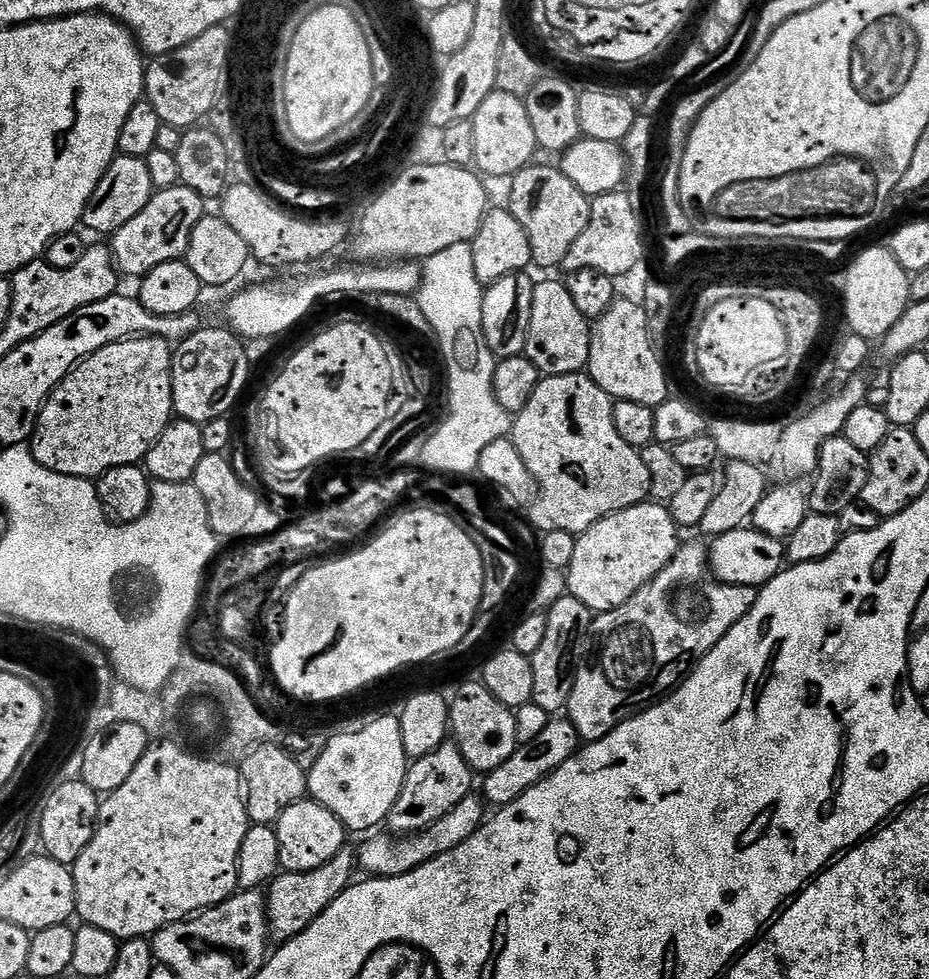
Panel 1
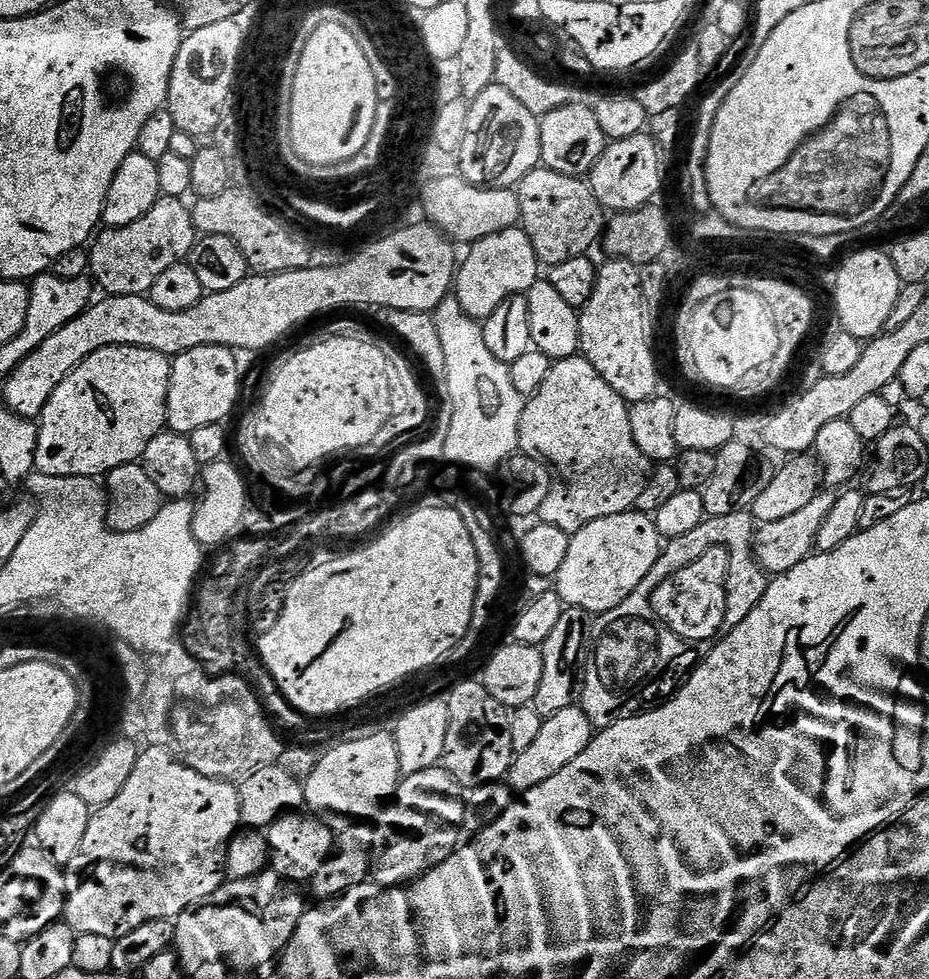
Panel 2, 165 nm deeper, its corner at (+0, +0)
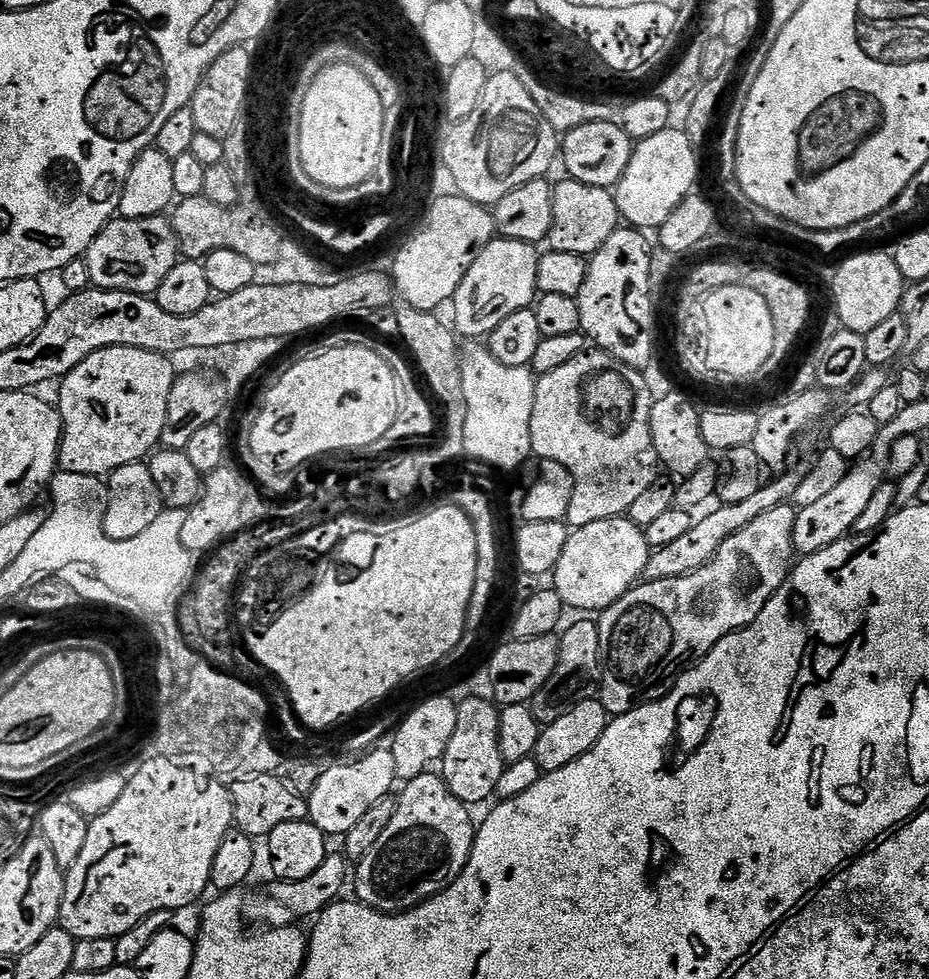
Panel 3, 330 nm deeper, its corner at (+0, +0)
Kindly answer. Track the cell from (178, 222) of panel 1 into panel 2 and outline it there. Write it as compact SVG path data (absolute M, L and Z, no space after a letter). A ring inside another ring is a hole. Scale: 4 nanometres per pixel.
M161 196L160 201L146 215L138 218L138 222L130 222L130 226L121 228L105 227L91 241L88 252L91 279L98 285L99 291L101 288L104 291L101 293L108 296L142 296L151 293L154 282L158 282L158 277L165 270L170 270L170 266L175 264L183 264L191 257L197 239L198 233L192 221L191 207L184 200Z

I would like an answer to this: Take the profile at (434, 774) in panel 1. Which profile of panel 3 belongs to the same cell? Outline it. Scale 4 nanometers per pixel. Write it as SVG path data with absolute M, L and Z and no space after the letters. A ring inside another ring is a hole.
M429 770L424 772L421 776L415 776L412 780L407 781L399 789L398 799L396 802L396 809L394 810L394 818L390 818L390 826L386 826L386 830L382 830L382 834L378 837L378 842L374 842L374 847L370 849L370 854L366 854L360 859L354 868L354 884L356 880L356 892L354 892L355 899L362 904L369 904L372 908L377 908L380 912L407 912L410 908L417 908L422 902L426 902L431 896L437 896L442 890L446 890L459 878L462 870L466 866L466 862L472 853L472 843L476 841L477 825L472 824L472 816L469 805L463 804L458 798L454 798L454 794L446 786L443 775L437 774L435 771Z

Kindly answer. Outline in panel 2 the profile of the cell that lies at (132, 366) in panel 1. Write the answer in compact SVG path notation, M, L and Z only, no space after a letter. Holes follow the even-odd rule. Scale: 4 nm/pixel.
M119 344L98 350L90 354L72 371L65 380L50 394L46 402L44 411L38 417L38 431L36 434L36 463L34 465L37 473L41 472L41 477L48 476L86 476L93 478L107 477L118 466L123 464L135 464L141 459L150 446L150 442L159 432L165 431L168 422L168 391L170 390L170 374L172 373L172 360L163 356L160 352L155 352L149 348L139 348L133 344Z

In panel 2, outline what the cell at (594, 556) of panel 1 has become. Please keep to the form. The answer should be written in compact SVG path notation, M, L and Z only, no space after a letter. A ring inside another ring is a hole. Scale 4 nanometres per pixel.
M635 510L598 518L571 533L571 537L570 550L566 550L566 562L562 562L554 577L554 591L564 599L567 607L581 608L593 614L603 614L618 606L640 585L642 578L650 574L662 551L662 537L656 528L655 519Z

